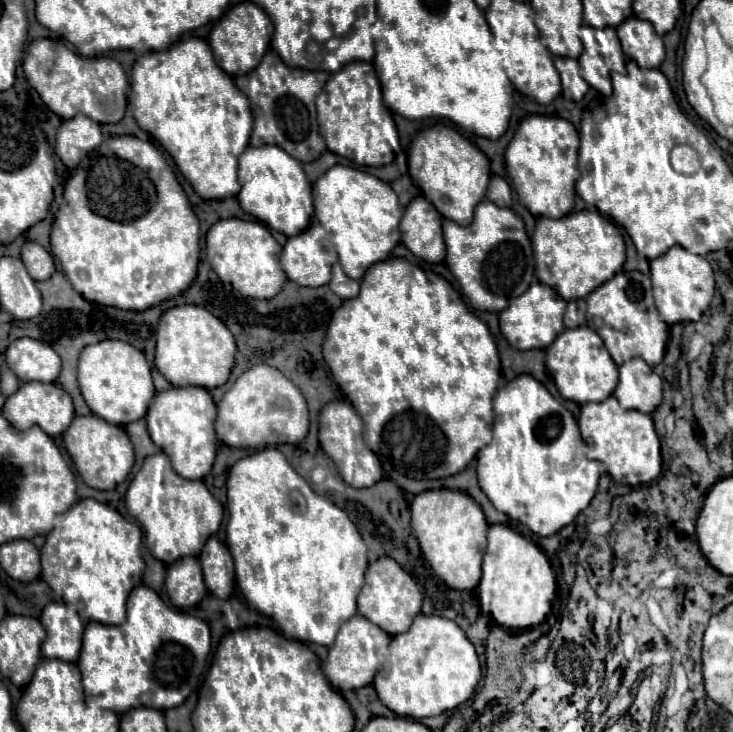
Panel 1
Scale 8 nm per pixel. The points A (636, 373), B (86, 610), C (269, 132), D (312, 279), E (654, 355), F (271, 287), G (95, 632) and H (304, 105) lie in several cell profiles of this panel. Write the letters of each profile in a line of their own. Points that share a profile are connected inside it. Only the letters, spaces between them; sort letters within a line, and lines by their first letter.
A
B
C H
D
E
F
G

